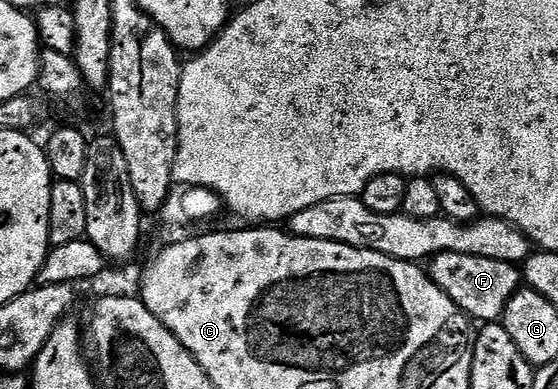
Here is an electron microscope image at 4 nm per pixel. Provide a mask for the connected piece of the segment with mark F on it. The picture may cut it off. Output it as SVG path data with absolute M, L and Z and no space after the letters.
M437 253L428 265L431 279L460 307L467 317L478 323L494 323L501 318L502 313L508 307L512 295L523 288L524 273L515 262L501 261L500 259L484 259L480 255L460 255L459 253Z

